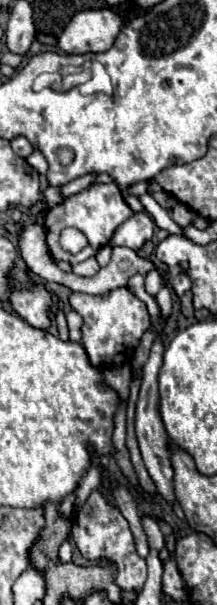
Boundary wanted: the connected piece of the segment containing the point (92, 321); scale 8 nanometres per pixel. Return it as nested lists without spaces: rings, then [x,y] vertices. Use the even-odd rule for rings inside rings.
[[[126,287],[110,291],[106,297],[72,293],[70,305],[84,319],[82,345],[90,357],[90,363],[98,369],[108,369],[118,363],[130,361],[134,349],[140,343],[140,337],[150,327],[150,315],[146,305],[136,295],[132,295]]]

